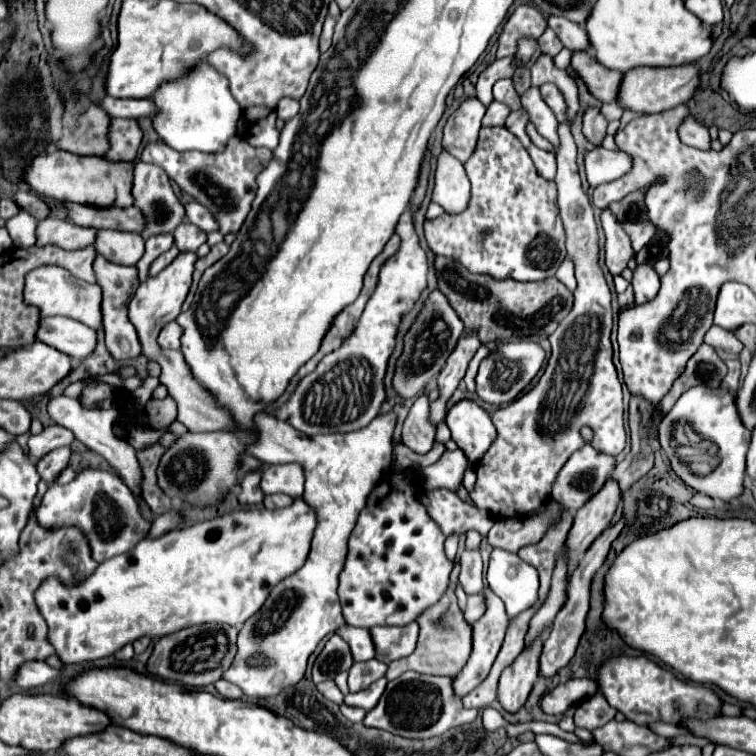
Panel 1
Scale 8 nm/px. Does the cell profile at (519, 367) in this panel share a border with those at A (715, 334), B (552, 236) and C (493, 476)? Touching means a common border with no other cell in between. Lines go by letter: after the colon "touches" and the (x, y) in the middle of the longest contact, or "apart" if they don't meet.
A: apart
B: apart
C: touches (509, 402)

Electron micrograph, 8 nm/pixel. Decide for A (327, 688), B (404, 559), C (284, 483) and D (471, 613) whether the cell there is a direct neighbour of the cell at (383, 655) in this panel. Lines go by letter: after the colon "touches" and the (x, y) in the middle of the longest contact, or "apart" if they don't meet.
A: apart
B: touches (391, 625)
C: apart
D: apart

